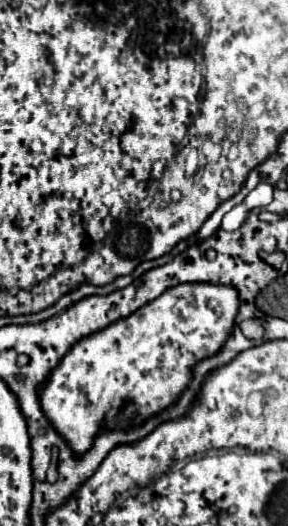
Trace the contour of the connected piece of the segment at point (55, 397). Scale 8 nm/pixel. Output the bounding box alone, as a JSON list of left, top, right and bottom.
[38,285,240,457]

